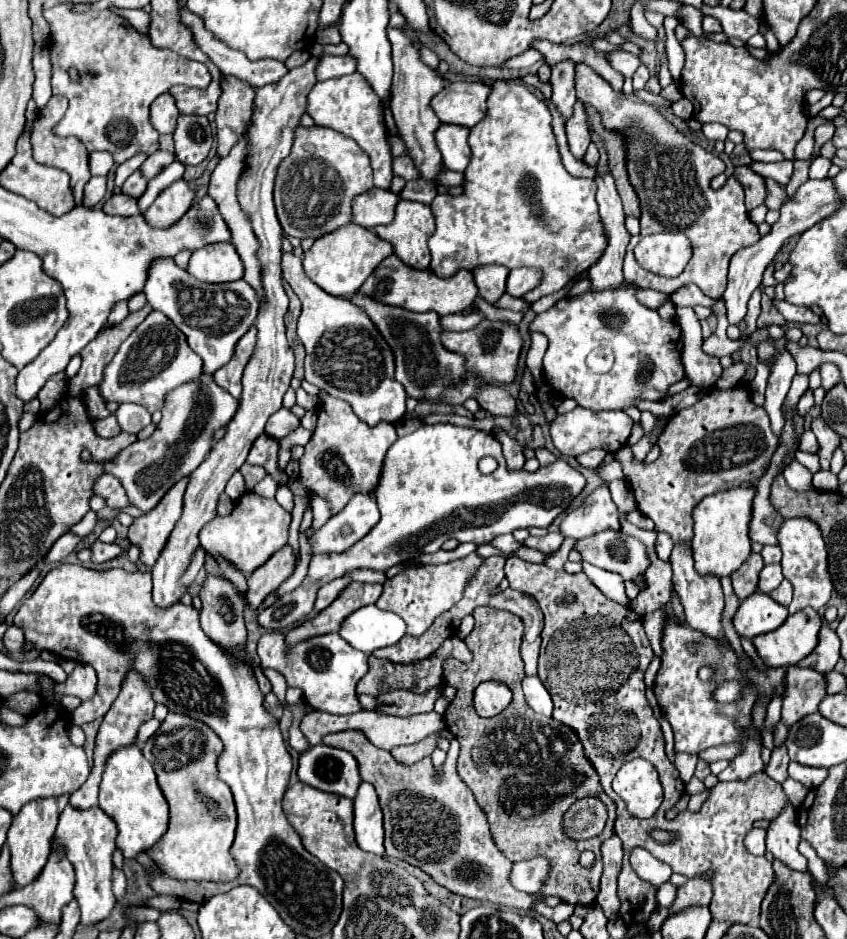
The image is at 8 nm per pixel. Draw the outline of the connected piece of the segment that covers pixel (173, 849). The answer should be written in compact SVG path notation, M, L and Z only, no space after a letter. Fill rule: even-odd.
M168 713L168 717L162 721L160 729L146 741L142 755L152 763L154 773L158 777L158 785L162 789L162 793L166 793L166 801L170 805L170 825L168 831L162 835L162 839L150 847L146 853L150 855L150 859L156 863L158 871L176 879L176 881L232 881L238 873L236 863L230 857L230 847L234 841L234 831L236 831L236 805L230 793L230 787L218 779L216 775L216 757L222 749L222 741L216 737L216 733L212 733L212 729L208 729L208 725L204 725L202 721L196 721L188 715L180 715L180 713ZM180 749L196 749L194 757L192 751L184 753L184 757L178 755Z

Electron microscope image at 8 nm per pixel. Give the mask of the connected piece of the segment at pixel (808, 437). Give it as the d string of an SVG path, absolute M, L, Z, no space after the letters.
M804 431L804 435L800 437L800 445L798 445L800 451L806 451L806 453L816 453L818 451L818 441L816 441L816 435L812 431Z

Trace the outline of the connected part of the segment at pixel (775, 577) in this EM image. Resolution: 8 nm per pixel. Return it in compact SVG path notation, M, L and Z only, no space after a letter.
M776 563L776 565L766 565L762 571L760 571L760 581L758 581L758 591L762 593L770 593L774 591L780 583L782 583L782 567Z

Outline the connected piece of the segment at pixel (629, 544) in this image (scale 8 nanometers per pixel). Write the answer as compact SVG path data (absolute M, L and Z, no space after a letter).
M610 529L586 539L576 541L574 551L582 555L582 561L592 563L600 569L620 573L624 579L632 579L642 575L650 565L644 545L620 533L612 533Z

